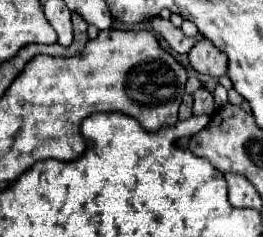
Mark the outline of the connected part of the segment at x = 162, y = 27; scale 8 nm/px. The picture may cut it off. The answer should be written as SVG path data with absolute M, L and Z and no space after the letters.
M152 17L150 23L152 23L154 31L160 33L168 41L168 45L178 53L188 53L194 47L194 43L198 41L196 37L186 37L178 27L174 27L170 21L164 21L160 17Z

